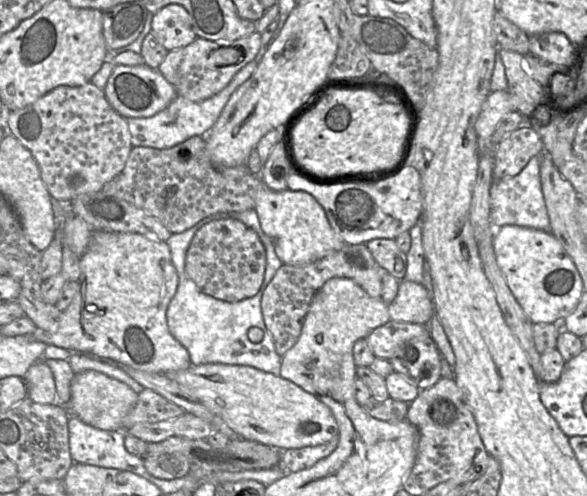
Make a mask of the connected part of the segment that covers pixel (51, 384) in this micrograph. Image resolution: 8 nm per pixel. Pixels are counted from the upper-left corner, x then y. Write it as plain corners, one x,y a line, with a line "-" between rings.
44,359
38,360
27,371
24,381
27,395
32,401
51,405
56,398
56,386
53,373

